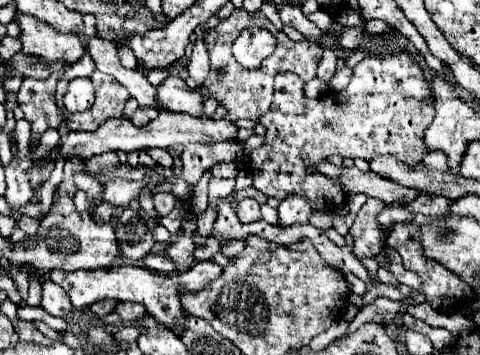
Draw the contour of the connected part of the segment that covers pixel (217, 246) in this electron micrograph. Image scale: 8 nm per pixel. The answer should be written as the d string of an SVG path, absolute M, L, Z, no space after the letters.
M210 235L210 237L206 239L206 245L194 249L194 259L196 259L196 261L210 259L210 257L214 257L216 253L220 253L220 251L222 251L222 245L226 245L226 243L228 243L226 239L218 239L218 237Z

